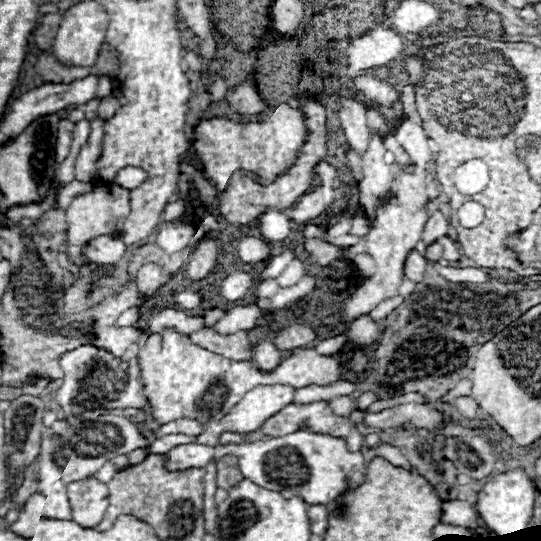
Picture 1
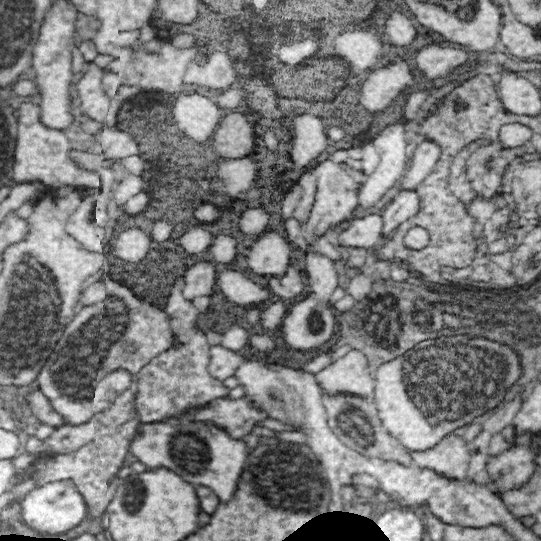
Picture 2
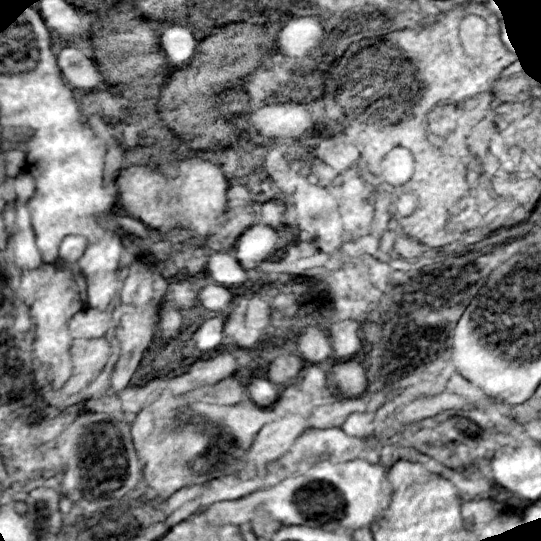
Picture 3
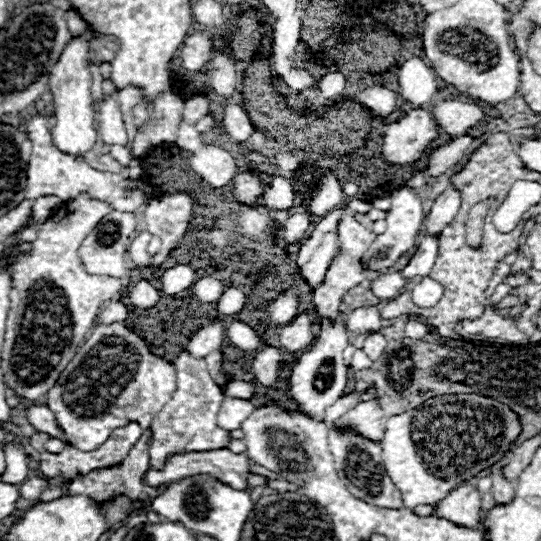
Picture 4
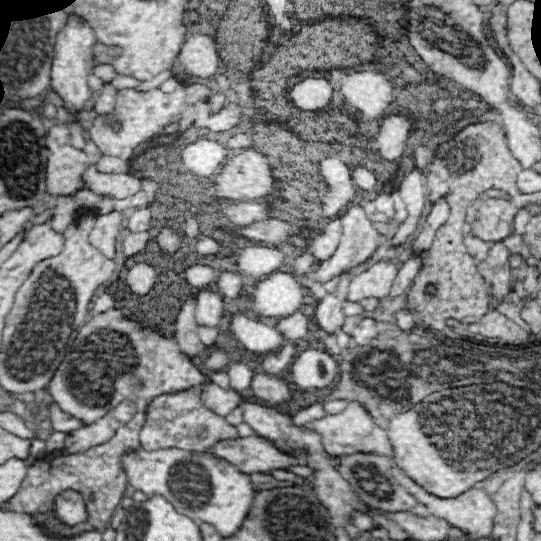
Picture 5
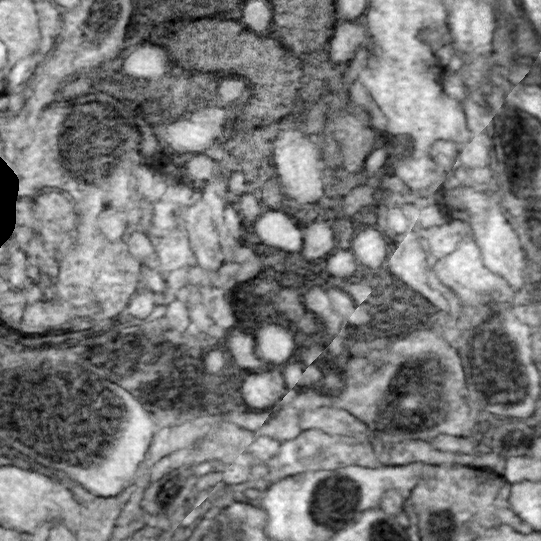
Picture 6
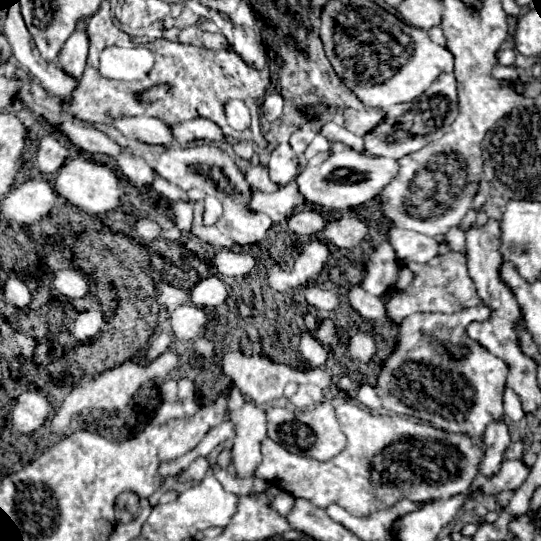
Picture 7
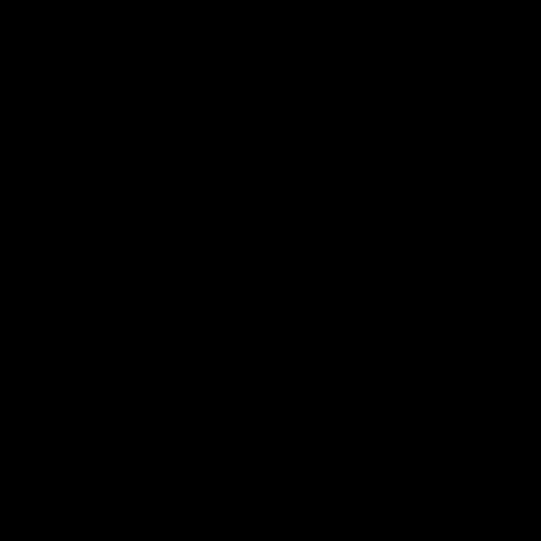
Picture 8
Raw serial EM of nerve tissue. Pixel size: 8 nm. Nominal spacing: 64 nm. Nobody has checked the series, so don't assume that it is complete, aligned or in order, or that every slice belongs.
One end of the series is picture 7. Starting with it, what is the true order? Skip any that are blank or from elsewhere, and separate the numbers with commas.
7, 4, 2, 5, 6, 3, 1

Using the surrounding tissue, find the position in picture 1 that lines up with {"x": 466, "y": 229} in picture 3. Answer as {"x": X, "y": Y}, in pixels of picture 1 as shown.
{"x": 520, "y": 261}

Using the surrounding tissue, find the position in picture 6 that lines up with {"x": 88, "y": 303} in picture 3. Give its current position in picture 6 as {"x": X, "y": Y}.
{"x": 443, "y": 218}

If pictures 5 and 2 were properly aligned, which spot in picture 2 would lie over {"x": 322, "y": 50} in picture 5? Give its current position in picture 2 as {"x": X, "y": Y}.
{"x": 314, "y": 9}

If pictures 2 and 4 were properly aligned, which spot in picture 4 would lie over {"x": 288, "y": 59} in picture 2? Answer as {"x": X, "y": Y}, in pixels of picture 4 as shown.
{"x": 305, "y": 110}

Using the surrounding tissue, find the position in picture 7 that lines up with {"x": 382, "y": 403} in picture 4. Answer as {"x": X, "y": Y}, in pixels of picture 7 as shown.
{"x": 351, "y": 117}

